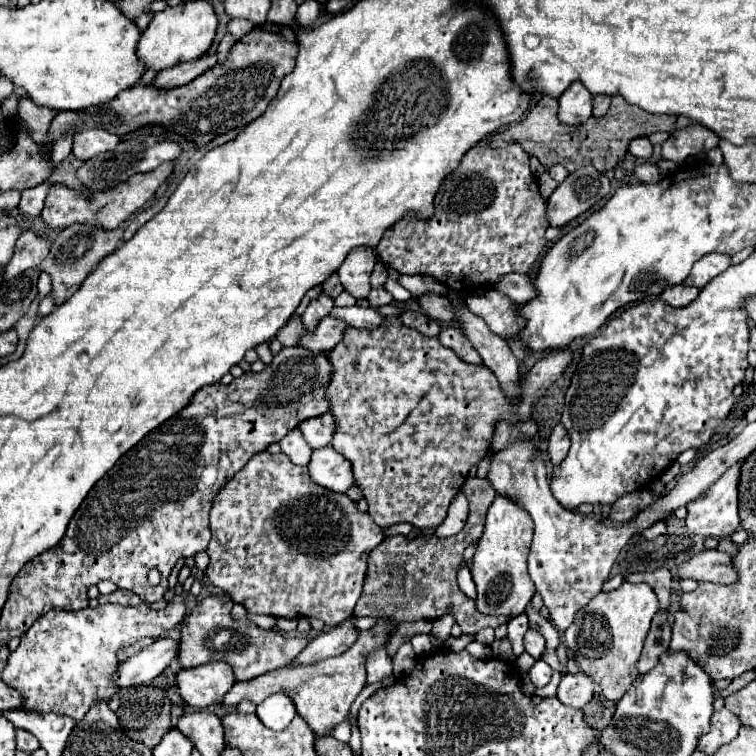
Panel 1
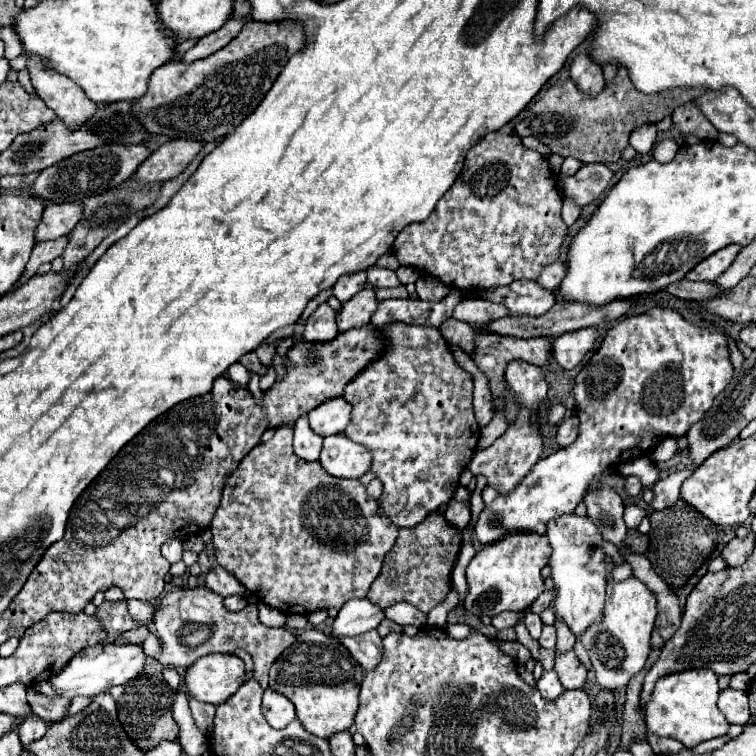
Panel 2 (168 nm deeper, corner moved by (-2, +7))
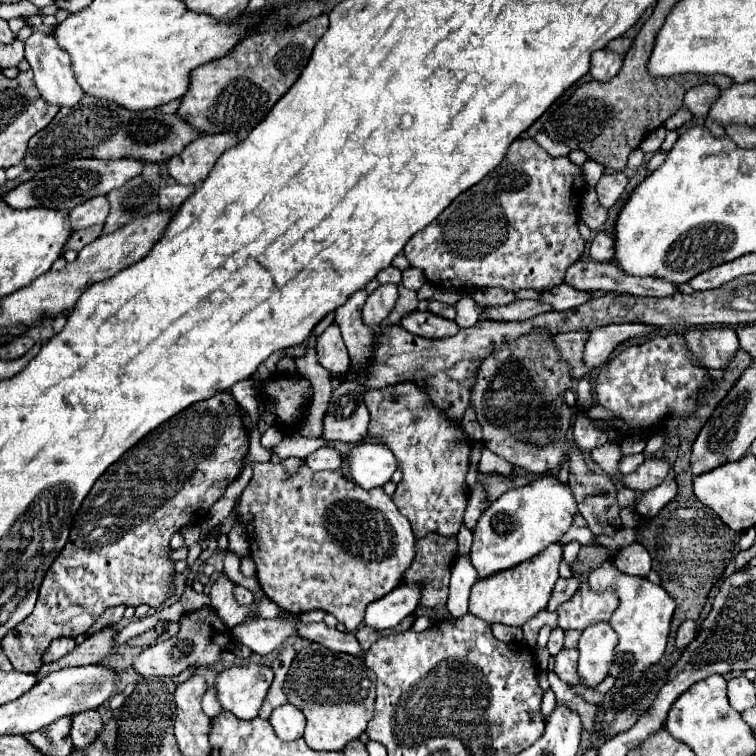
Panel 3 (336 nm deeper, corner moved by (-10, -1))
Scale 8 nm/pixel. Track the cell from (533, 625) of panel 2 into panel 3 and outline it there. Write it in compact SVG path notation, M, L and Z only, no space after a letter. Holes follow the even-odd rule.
M556 628L556 630L552 630L552 634L550 634L548 650L550 650L552 656L556 656L556 654L562 650L562 646L564 646L564 630L562 630L562 628Z

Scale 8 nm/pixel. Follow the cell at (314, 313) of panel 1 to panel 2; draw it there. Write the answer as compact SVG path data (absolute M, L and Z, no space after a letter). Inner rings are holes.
M326 302L320 304L306 322L304 340L308 340L308 342L328 342L328 340L336 338L338 330L336 330L334 318L336 318L336 312Z

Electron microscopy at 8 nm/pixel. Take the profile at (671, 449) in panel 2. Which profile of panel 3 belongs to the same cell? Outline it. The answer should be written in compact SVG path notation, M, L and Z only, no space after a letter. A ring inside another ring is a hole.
M642 454L622 456L620 462L618 462L618 472L620 472L620 474L630 474L630 472L634 472L634 470L640 466L640 462L644 462L644 456L642 456Z

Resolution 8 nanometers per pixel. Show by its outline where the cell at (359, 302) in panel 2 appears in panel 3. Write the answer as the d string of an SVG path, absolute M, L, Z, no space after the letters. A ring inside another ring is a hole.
M382 284L378 286L366 300L362 308L362 318L368 326L376 328L380 322L392 312L398 298L398 286L396 284Z

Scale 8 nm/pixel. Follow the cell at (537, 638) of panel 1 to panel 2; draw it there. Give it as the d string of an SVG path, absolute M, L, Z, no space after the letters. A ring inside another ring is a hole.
M542 626L542 634L540 634L540 638L538 638L538 642L540 642L540 646L542 648L554 648L554 644L556 644L556 628L554 626Z

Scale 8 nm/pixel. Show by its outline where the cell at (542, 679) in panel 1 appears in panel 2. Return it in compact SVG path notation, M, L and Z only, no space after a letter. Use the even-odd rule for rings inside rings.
M544 670L542 672L542 676L540 676L540 680L538 680L538 686L536 686L538 690L540 690L540 694L546 698L546 700L554 700L554 698L558 698L562 692L564 692L564 688L562 688L562 684L558 682L558 676L556 676L556 672L554 670Z

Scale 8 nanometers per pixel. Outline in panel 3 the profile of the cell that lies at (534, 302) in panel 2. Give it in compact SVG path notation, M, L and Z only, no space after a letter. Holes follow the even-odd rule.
M562 282L562 284L558 284L552 290L544 290L540 300L552 304L554 310L568 310L568 308L574 308L574 306L584 304L588 298L592 298L590 292L580 292L580 290L572 288L570 284L564 284Z

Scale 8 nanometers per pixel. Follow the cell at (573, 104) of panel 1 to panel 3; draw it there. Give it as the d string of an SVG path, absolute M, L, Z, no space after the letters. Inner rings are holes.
M596 50L592 54L592 66L590 66L590 74L594 80L600 80L600 82L606 82L606 80L612 80L620 68L622 68L622 62L624 62L624 56L622 54L616 54L612 50Z

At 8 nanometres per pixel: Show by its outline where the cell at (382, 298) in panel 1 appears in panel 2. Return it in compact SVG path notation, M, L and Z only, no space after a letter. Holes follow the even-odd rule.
M368 268L368 284L372 288L396 288L400 286L400 280L396 278L394 270L386 270L386 268Z

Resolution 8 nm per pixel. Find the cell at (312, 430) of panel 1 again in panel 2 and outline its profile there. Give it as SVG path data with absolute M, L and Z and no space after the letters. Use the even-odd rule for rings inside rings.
M334 398L328 400L326 404L320 404L314 408L308 418L310 418L310 428L318 436L334 436L344 432L348 420L350 420L350 406L344 398Z

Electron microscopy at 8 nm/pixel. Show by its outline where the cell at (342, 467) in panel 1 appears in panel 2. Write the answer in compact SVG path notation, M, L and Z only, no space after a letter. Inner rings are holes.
M336 434L324 438L320 462L324 470L336 478L360 478L368 472L372 456L362 444Z

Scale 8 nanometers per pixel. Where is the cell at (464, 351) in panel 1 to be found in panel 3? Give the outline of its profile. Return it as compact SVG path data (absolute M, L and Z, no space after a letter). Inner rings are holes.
M574 330L574 332L566 332L566 334L560 334L554 338L562 356L572 366L572 378L576 378L576 380L584 378L590 372L590 368L584 364L584 358L582 358L584 344L588 340L588 332L590 330Z

